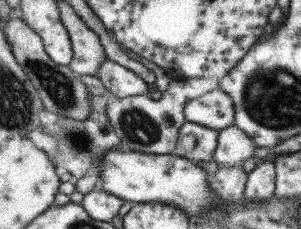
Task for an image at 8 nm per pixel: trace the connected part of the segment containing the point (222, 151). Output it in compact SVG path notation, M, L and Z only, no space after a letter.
M232 125L219 132L213 159L222 168L243 168L244 162L254 156L256 149L253 140L242 129Z

